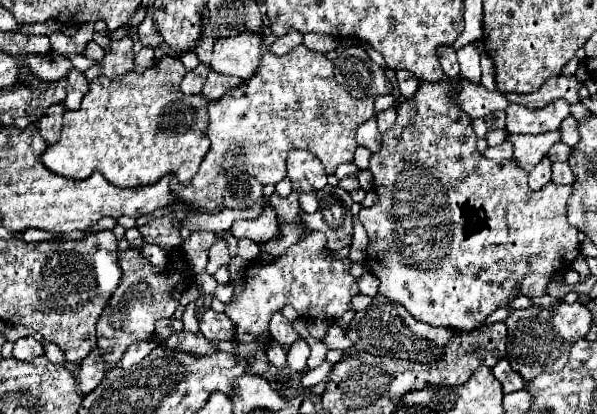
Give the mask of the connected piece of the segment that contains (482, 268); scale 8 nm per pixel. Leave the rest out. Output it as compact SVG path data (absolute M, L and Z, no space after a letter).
M443 77L437 83L431 81L421 81L415 97L399 103L397 107L397 121L395 125L383 135L383 145L377 153L371 155L369 159L369 171L373 175L373 189L377 193L377 203L373 207L361 207L359 211L359 221L363 223L367 237L369 237L369 247L367 247L367 269L379 279L379 293L385 295L387 299L401 303L417 321L429 323L429 325L439 325L439 327L451 327L459 331L473 331L477 329L495 309L509 305L515 297L543 297L547 293L547 283L553 273L559 269L569 267L569 263L579 255L579 241L577 241L577 229L571 227L565 219L565 203L571 195L569 185L559 185L559 183L549 183L539 191L533 191L527 187L527 179L523 177L523 169L509 159L509 161L493 161L487 159L483 153L477 149L477 135L473 133L471 127L471 117L465 117L461 113L461 107L455 103L457 101L457 89L459 89L459 79L449 79Z

